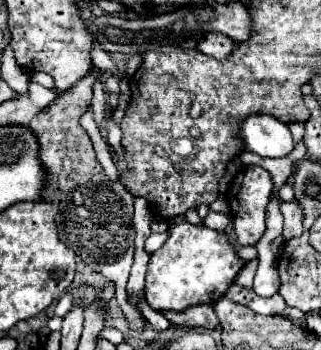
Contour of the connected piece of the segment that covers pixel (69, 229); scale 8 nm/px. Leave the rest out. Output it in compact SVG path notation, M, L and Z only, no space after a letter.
M91 68L87 76L65 90L51 106L43 108L31 122L29 128L35 132L41 144L41 162L49 172L43 200L59 206L57 230L59 240L83 258L87 266L101 272L107 280L115 282L115 296L123 308L131 328L143 328L143 316L137 308L127 302L127 280L133 264L133 196L121 182L109 182L101 164L95 158L93 144L79 118L87 112L93 98L93 84L99 82L103 72Z

